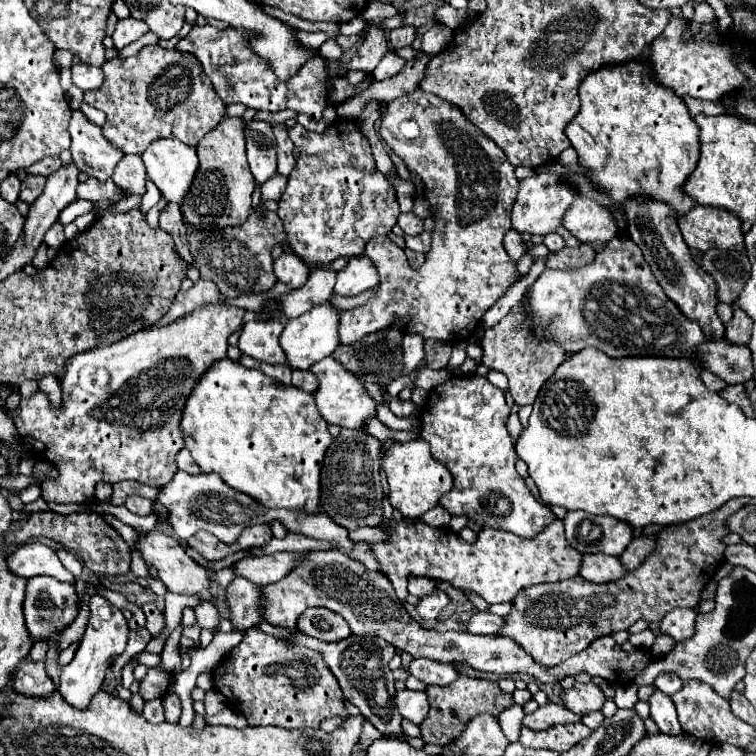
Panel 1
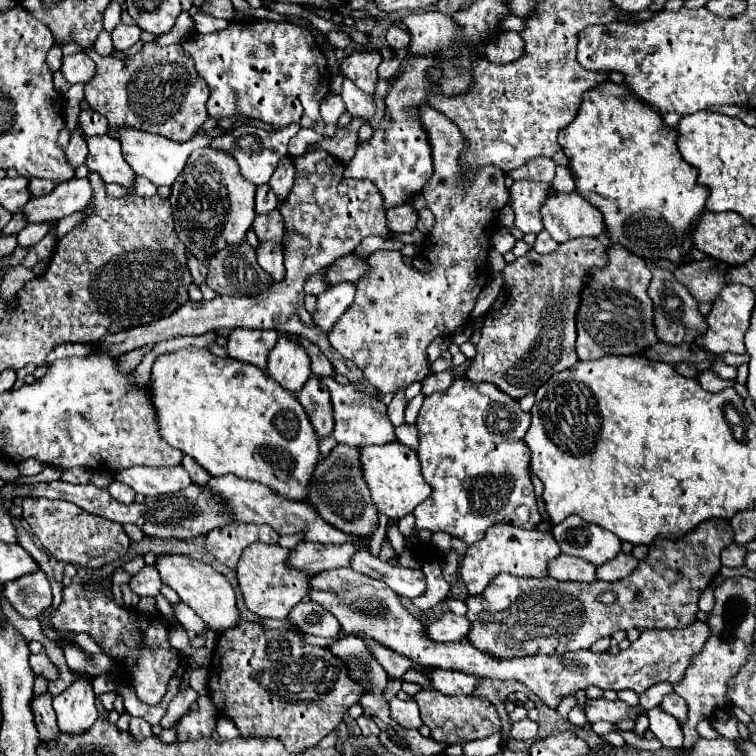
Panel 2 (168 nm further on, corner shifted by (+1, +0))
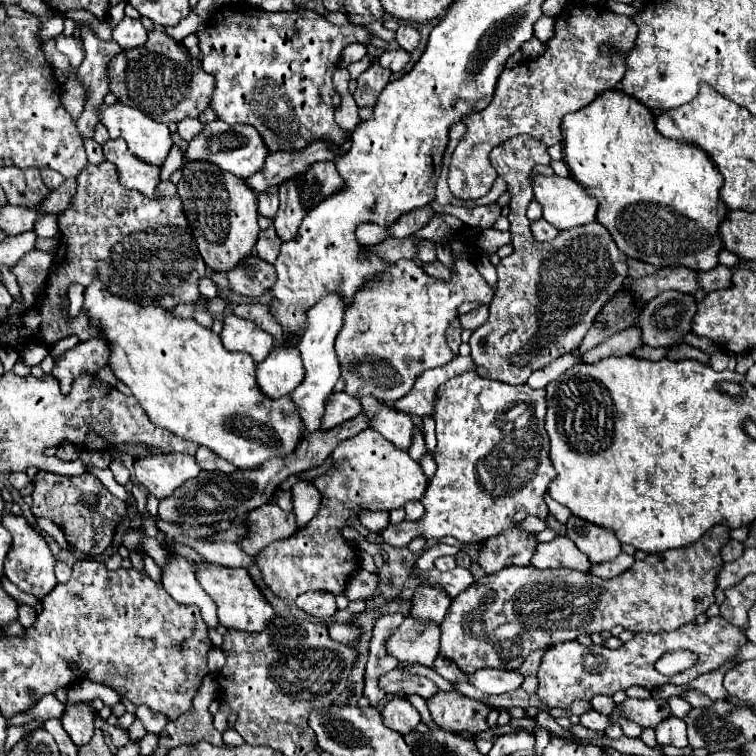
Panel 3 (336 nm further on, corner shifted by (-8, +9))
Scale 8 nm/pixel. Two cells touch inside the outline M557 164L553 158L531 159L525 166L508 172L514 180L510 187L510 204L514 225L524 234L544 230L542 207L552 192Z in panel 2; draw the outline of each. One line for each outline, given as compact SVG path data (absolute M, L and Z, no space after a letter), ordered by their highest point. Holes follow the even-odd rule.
M553 158L531 159L525 166L519 167L514 171L508 172L513 180L536 180L552 184L557 164Z
M514 180L510 187L514 225L524 234L544 230L542 207L552 192L552 184L536 180Z

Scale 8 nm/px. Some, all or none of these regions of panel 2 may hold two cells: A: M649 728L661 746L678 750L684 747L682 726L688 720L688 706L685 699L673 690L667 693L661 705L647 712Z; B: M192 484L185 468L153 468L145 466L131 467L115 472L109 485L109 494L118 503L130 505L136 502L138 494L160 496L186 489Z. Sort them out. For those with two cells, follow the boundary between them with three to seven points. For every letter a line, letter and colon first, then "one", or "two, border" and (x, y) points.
A: two, border (659, 706), (666, 710), (681, 726)
B: two, border (114, 480), (127, 484), (136, 495)

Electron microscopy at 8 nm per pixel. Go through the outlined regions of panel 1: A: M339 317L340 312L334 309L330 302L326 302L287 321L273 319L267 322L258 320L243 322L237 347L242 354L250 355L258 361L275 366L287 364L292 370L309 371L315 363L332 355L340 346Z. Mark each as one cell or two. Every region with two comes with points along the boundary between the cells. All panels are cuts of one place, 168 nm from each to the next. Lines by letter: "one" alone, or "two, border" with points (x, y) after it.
A: two, border (284, 321), (284, 326), (277, 341), (285, 355), (286, 363)

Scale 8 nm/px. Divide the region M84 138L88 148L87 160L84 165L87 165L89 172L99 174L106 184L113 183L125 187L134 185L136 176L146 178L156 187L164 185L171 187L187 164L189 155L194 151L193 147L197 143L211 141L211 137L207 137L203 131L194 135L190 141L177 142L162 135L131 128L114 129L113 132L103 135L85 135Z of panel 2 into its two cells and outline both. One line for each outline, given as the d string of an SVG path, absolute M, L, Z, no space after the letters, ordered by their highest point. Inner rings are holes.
M131 128L114 129L112 133L121 142L124 159L129 162L136 176L146 178L156 187L164 185L171 187L187 164L189 155L194 151L193 147L197 143L209 143L211 141L211 137L207 137L203 131L197 133L197 135L194 135L194 138L186 142L173 141L162 135L133 130Z
M112 132L103 135L85 135L88 148L87 165L89 172L97 173L106 184L130 187L134 185L136 174L124 159L121 142Z

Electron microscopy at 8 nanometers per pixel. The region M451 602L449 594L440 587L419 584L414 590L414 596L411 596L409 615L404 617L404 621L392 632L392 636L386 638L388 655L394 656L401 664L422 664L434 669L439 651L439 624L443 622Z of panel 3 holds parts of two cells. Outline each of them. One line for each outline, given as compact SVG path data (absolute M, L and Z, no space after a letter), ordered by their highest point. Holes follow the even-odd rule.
M419 584L411 596L410 618L417 622L441 624L452 599L440 587Z
M404 617L404 621L386 638L386 652L401 664L422 664L434 669L439 651L439 624L417 622Z

